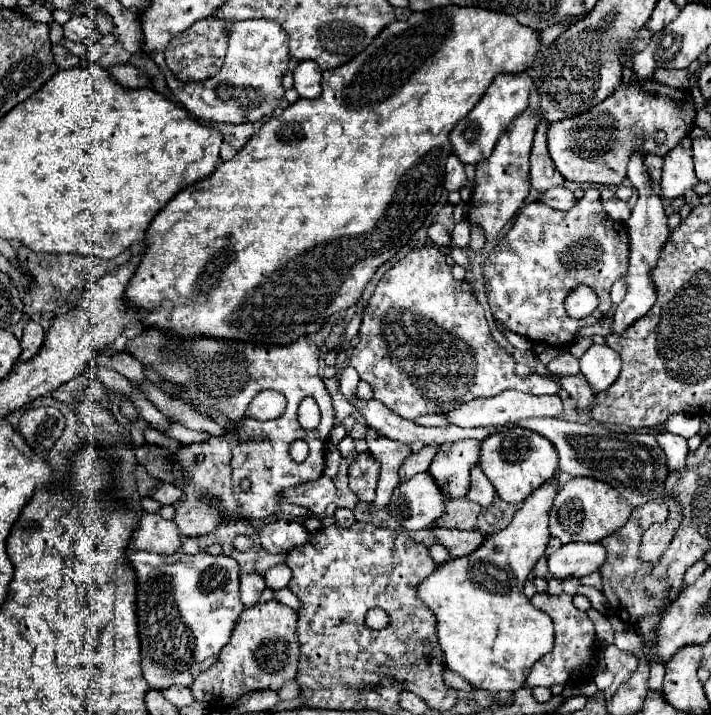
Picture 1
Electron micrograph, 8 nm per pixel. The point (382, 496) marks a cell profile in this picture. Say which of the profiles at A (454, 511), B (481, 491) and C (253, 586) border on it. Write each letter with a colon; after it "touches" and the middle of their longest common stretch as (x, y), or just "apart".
A: apart
B: apart
C: apart

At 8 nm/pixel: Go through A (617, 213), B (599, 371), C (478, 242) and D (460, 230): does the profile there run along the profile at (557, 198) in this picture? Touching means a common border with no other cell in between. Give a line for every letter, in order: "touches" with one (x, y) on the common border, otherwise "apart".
A: apart
B: apart
C: apart
D: apart

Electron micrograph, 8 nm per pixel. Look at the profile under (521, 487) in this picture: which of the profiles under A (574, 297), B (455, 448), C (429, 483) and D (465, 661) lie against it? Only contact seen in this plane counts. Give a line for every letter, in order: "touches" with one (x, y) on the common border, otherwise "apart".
A: apart
B: touches (479, 453)
C: apart
D: touches (537, 488)

